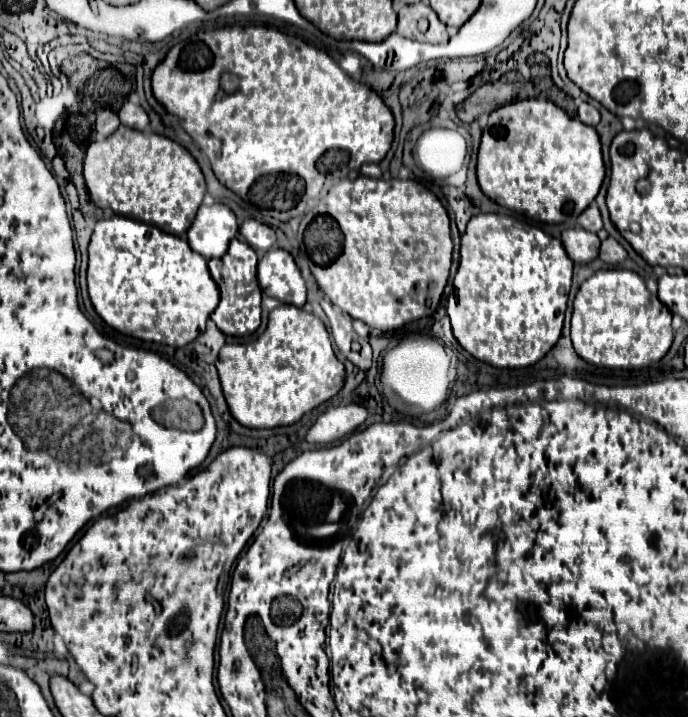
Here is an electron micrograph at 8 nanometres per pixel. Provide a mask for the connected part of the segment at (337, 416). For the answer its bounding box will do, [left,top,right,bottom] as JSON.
[306,404,368,444]

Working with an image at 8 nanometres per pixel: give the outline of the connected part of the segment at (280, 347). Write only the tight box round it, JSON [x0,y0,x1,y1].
[216,304,346,428]

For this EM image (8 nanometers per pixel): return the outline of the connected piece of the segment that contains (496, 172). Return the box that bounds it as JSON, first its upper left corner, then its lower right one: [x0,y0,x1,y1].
[478,98,604,224]

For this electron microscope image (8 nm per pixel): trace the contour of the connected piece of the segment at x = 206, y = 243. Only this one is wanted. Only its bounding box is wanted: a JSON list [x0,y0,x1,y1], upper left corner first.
[188,204,238,258]

